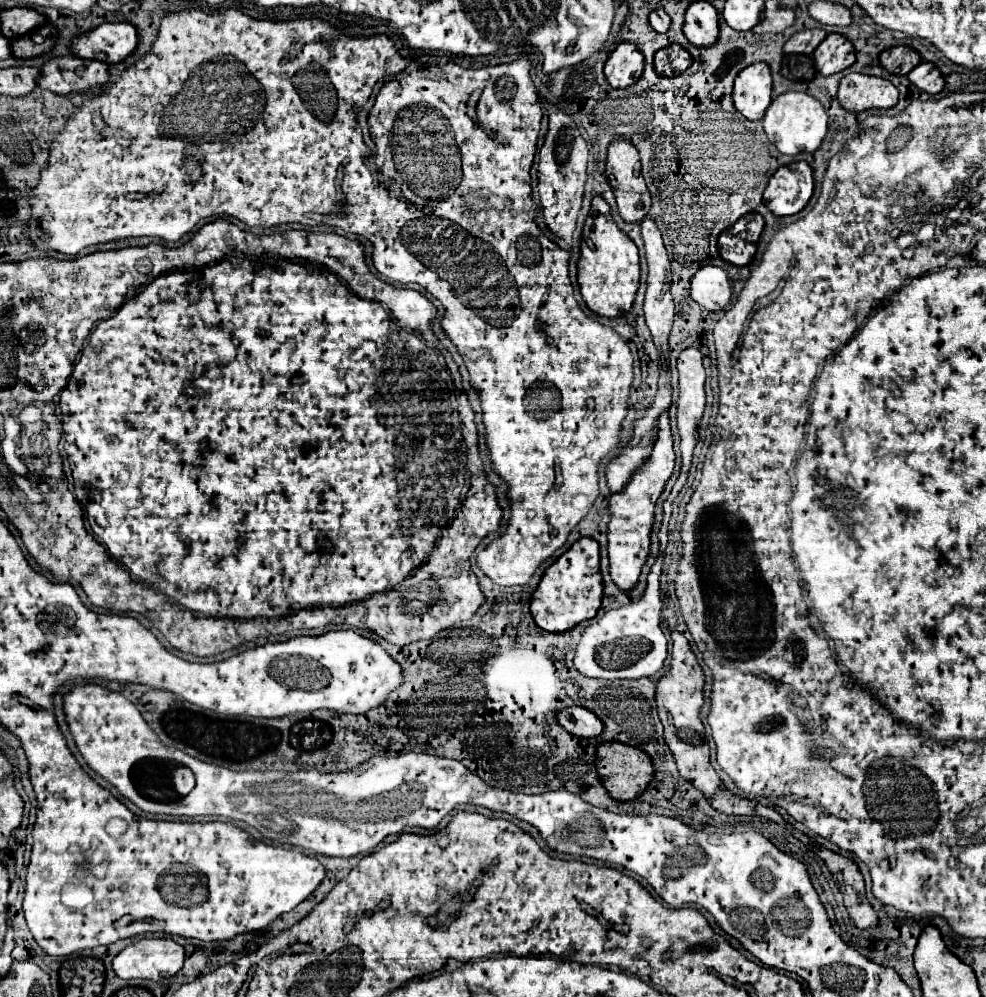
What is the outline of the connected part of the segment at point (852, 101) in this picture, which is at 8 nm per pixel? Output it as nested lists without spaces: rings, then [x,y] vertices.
[[[848,74],[838,88],[838,100],[848,112],[864,112],[870,108],[892,108],[898,102],[894,84],[866,74]]]

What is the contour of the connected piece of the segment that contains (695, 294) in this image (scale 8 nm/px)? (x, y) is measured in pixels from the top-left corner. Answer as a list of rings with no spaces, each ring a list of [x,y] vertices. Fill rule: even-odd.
[[[702,266],[690,278],[690,298],[702,308],[718,312],[730,304],[732,284],[720,266]]]

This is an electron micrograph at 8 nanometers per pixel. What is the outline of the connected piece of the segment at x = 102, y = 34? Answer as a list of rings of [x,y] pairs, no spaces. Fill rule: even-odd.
[[[104,22],[70,42],[70,52],[78,58],[94,58],[106,64],[122,62],[138,44],[136,28],[126,22]]]

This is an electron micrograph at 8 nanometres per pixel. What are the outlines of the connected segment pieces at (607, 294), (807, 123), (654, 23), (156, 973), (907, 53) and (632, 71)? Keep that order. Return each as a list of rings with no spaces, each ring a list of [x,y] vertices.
[[[594,196],[590,214],[584,220],[582,246],[578,258],[578,284],[586,306],[600,316],[622,316],[632,308],[638,290],[638,276],[640,264],[636,244],[616,226],[606,200],[602,196]]]
[[[786,92],[772,100],[764,118],[764,130],[768,140],[782,152],[782,154],[800,154],[800,152],[814,152],[822,144],[828,132],[828,116],[822,104],[806,92]]]
[[[662,8],[652,10],[652,12],[650,12],[650,26],[652,26],[656,32],[664,34],[664,32],[670,28],[670,16],[668,16]]]
[[[150,938],[126,946],[114,960],[112,970],[118,978],[162,980],[174,976],[184,964],[184,948],[174,940]]]
[[[896,46],[888,48],[880,54],[880,64],[886,68],[890,74],[900,74],[906,76],[920,60],[920,54],[908,46]]]
[[[630,42],[620,44],[604,64],[604,74],[610,86],[614,88],[632,86],[640,78],[642,70],[644,70],[644,56]]]

